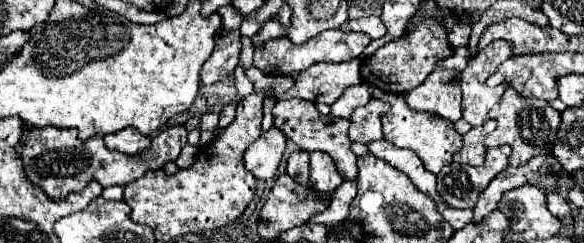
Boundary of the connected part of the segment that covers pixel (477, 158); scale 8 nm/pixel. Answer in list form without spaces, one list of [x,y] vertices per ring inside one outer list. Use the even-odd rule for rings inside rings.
[[[488,119],[482,127],[474,127],[466,135],[462,135],[464,145],[462,145],[462,149],[458,153],[454,153],[454,161],[456,163],[468,163],[468,165],[482,165],[484,155],[486,155],[484,139],[494,129],[496,129],[496,121]]]

